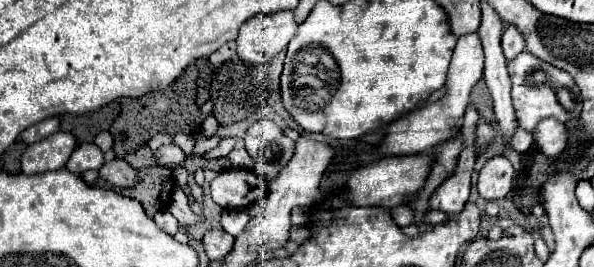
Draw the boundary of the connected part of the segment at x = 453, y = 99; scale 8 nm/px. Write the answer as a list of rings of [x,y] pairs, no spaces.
[[[465,34],[459,36],[457,46],[453,50],[453,58],[451,58],[451,66],[449,66],[449,74],[447,74],[447,84],[445,84],[445,96],[433,104],[427,104],[421,110],[413,110],[405,116],[401,116],[399,120],[391,122],[385,142],[381,146],[381,152],[391,154],[391,156],[399,156],[399,154],[417,154],[417,152],[429,152],[433,150],[437,144],[455,138],[461,130],[463,124],[463,114],[465,108],[469,104],[469,94],[471,88],[481,80],[483,76],[483,48],[481,48],[481,40],[477,34]]]

